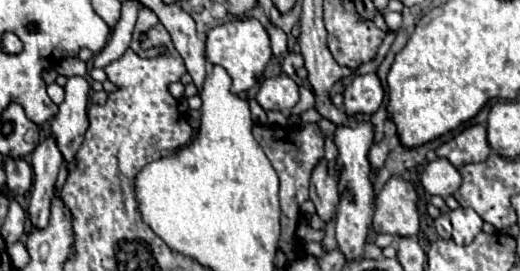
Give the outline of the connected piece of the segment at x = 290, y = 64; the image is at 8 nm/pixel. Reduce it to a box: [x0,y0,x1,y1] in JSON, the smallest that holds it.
[283,52,303,78]

